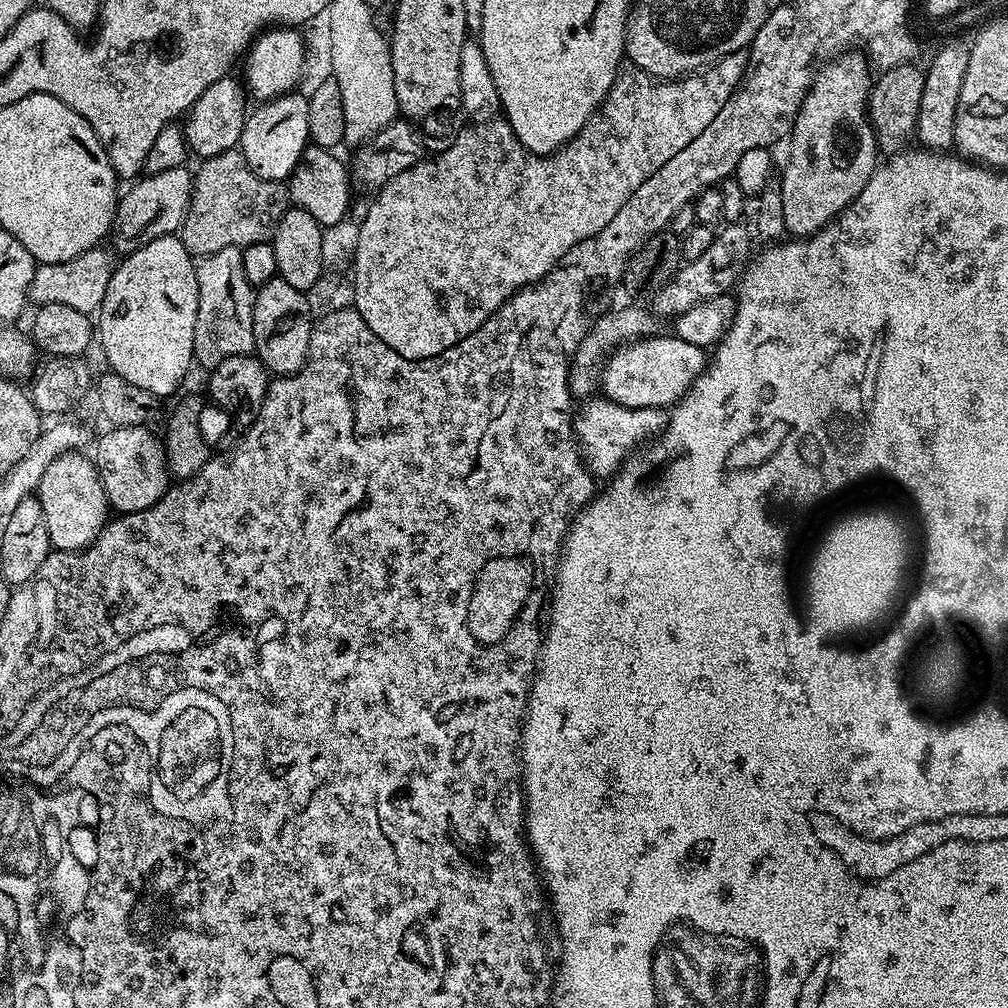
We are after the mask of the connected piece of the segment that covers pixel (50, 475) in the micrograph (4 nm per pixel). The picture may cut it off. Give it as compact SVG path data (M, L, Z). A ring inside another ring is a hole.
M80 450L59 452L50 462L50 466L46 466L40 479L38 499L42 506L42 514L46 514L46 530L50 530L53 549L64 554L76 554L90 547L100 537L110 520L110 505L106 498L106 490L100 481L100 471L96 469L95 459L91 455L83 456L84 454Z

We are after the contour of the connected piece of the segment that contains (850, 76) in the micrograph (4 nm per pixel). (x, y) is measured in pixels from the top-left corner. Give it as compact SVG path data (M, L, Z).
M860 50L851 52L829 59L813 75L812 87L804 95L804 101L790 133L792 153L784 164L784 181L779 181L778 187L784 193L782 198L784 230L792 238L813 236L831 220L837 219L852 200L858 198L858 194L862 194L862 186L870 182L878 167L875 130L869 123L868 116L869 89L874 80L872 76L868 77L870 66L865 53Z

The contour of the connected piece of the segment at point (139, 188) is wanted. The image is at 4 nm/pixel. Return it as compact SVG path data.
M187 167L171 168L170 170L162 170L153 176L144 174L139 177L131 185L132 188L128 193L119 197L116 206L116 219L114 237L116 236L115 251L120 254L136 252L144 245L154 242L154 238L162 238L163 236L171 236L179 233L181 226L184 225L184 216L188 212L188 204L192 201L192 190L194 187L194 176L191 171L187 172Z

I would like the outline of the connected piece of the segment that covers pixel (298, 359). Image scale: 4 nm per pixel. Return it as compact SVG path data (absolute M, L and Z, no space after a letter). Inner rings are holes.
M274 279L255 289L252 301L252 329L255 355L273 377L292 376L308 360L310 334L314 323L309 297L299 292L290 282Z

